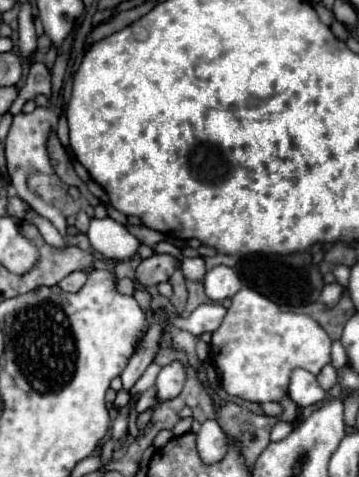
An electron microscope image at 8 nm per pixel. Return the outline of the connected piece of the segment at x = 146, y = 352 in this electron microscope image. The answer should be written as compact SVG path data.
M152 326L150 330L148 330L148 334L146 334L146 338L144 338L144 342L142 342L142 346L136 350L136 354L130 358L130 362L128 362L128 366L124 368L124 372L122 372L122 376L120 376L120 380L122 380L122 390L124 392L130 392L130 388L134 386L134 382L144 374L144 370L152 364L152 360L154 360L154 350L156 350L156 346L158 346L158 342L160 342L160 326Z

